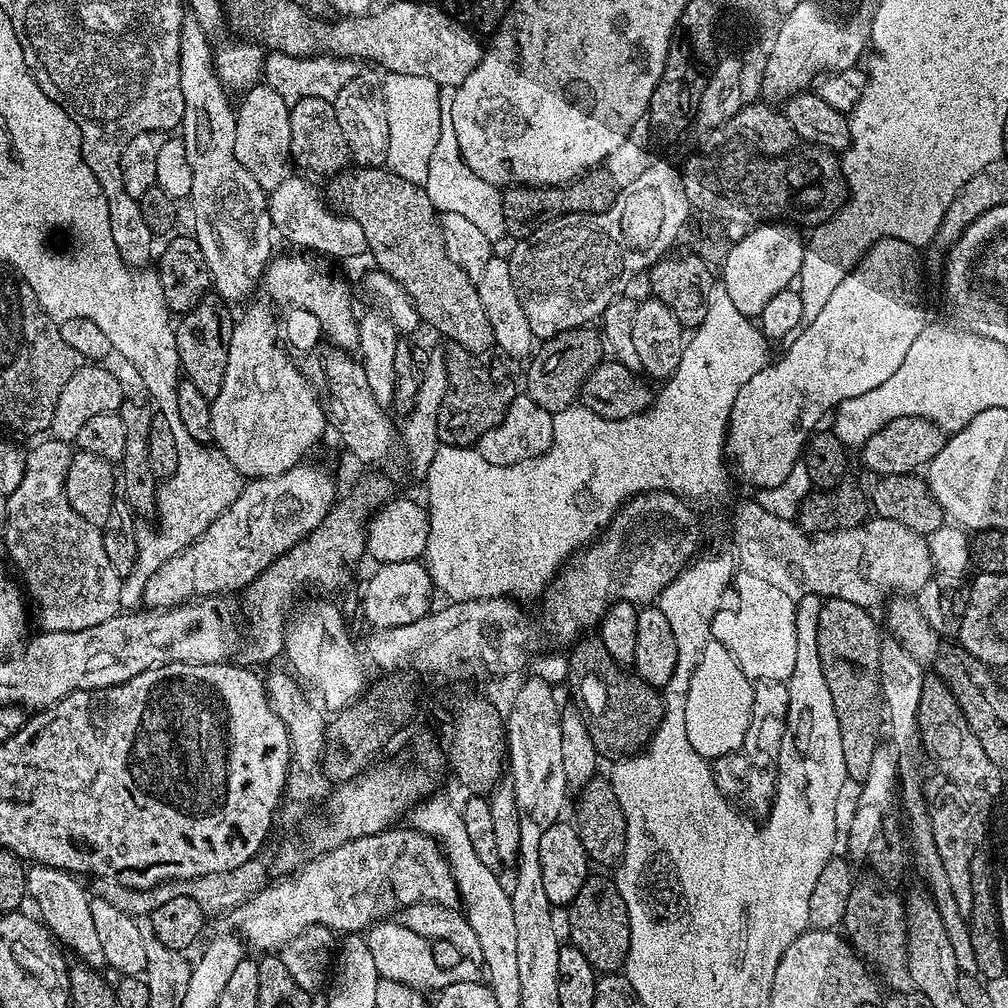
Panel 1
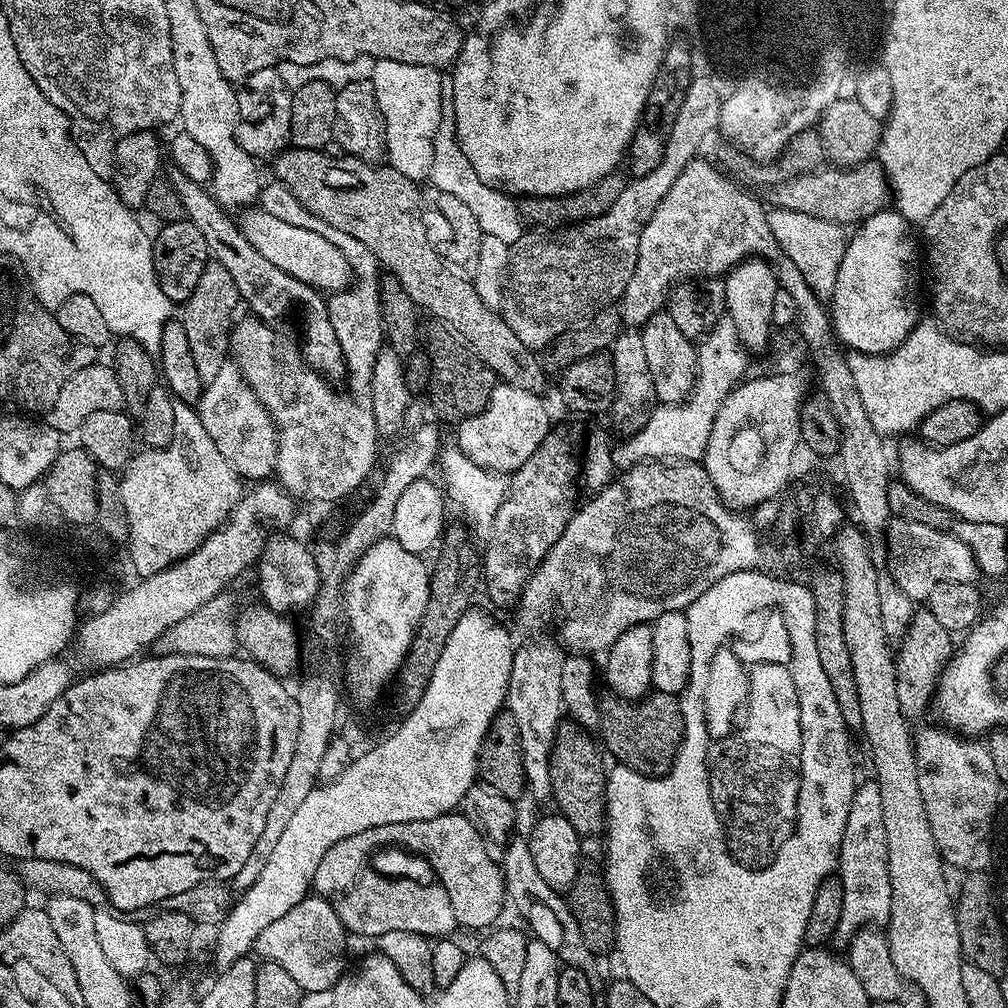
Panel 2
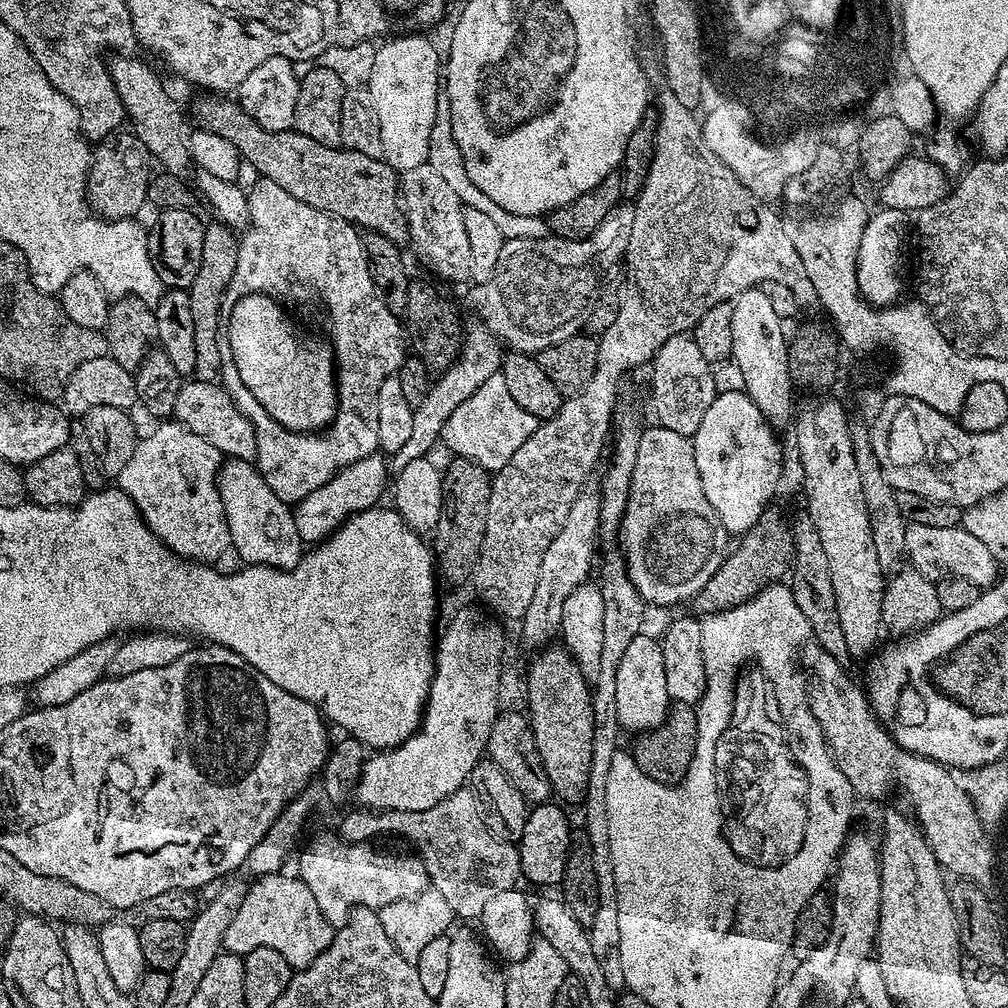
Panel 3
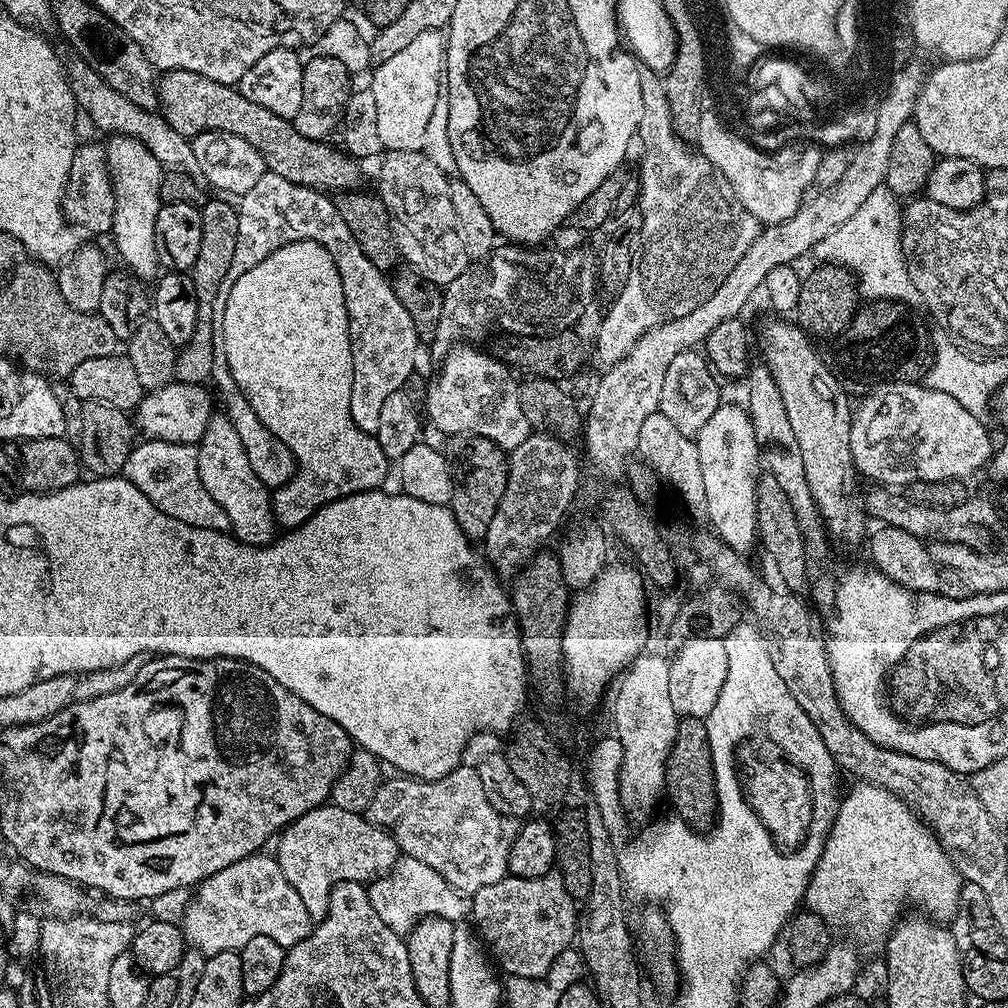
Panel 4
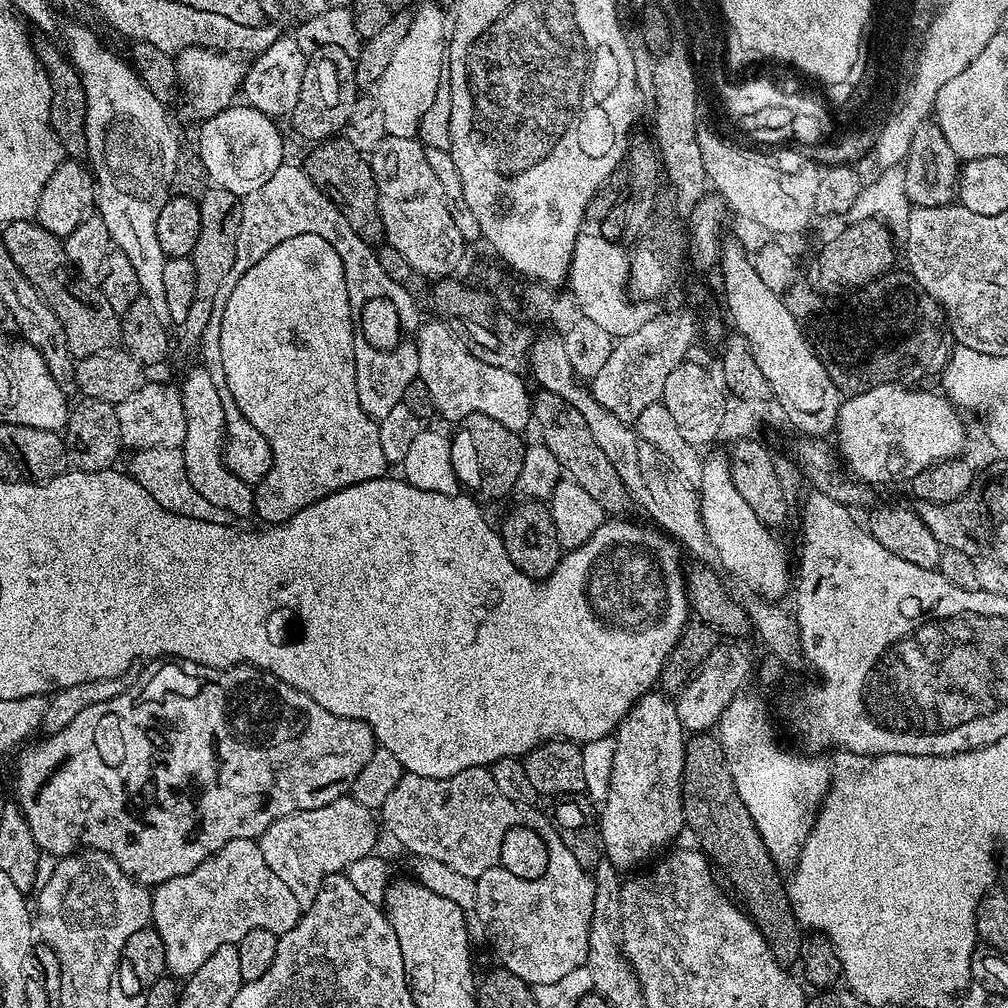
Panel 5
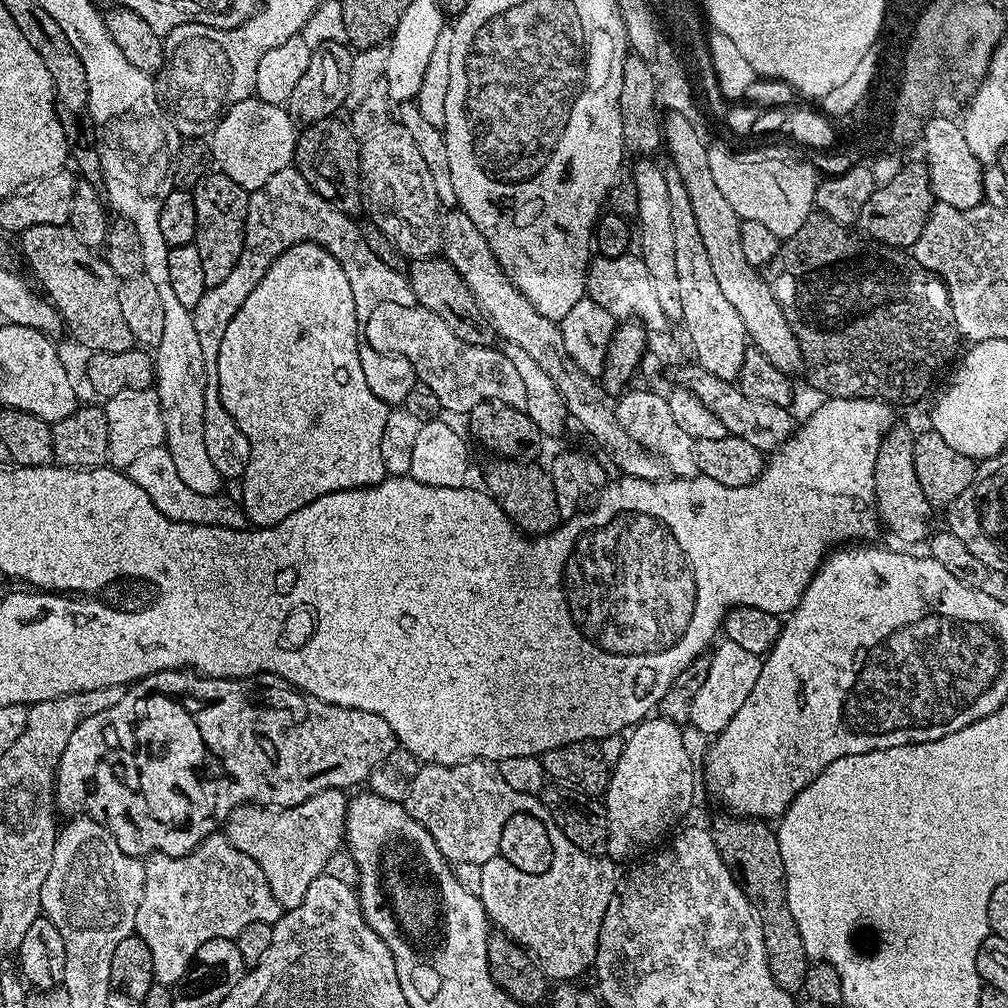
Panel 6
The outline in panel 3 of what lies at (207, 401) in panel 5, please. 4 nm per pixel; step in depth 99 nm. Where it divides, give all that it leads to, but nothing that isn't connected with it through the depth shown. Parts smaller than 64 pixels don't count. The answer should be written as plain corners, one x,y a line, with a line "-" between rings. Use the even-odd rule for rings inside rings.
225,459
221,463
220,473
216,475
216,485
218,494
222,498
222,510
226,510
226,522
232,539
231,551
233,553
236,551
244,559
245,565
265,564
271,568
294,567
306,551
305,541
301,540
298,534
298,526
294,526
293,509
286,502
282,502
282,498
278,498
278,494
270,490
270,486
266,486
255,463
247,460

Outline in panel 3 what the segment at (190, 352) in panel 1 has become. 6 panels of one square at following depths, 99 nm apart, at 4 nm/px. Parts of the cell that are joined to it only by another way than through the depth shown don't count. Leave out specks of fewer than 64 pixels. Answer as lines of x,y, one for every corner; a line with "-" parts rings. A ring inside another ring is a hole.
212,222
204,229
202,238
202,266
198,266
198,274
194,274
194,282
191,288
187,289
190,298
190,311
194,318
194,370
192,376
197,380
215,381
220,374
220,362
217,359
218,342
221,339
221,328
217,325
217,318
222,315
225,307
226,293
230,282
234,278
234,270
238,266
238,236
227,224

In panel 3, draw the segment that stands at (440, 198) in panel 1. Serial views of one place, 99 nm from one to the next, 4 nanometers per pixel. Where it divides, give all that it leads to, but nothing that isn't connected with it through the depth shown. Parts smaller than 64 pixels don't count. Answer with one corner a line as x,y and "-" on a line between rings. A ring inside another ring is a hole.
444,98
438,102
438,114
434,114
434,126
430,130
430,150
428,151
427,164
434,170
438,170
438,174
442,174
442,179
449,184
450,190
454,190
454,194
458,194
461,204
480,210
482,214
491,217
491,221
498,226
499,233
504,235
505,240
513,240
519,236
549,235
548,222
545,217
510,214
510,210
502,210
502,206
498,206
498,202
490,202
490,198
486,198
486,194
482,194
482,190
478,190
478,186
474,186
474,182
470,182
470,174
466,174
466,162
462,162
458,142
454,142
454,130
448,113
448,102

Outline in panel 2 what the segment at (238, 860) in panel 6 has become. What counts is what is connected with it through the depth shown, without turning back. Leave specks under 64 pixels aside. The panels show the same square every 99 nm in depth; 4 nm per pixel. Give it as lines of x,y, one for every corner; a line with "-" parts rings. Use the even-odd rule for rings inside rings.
309,894
302,902
298,902
298,906
294,906
294,910
282,914
282,918
276,922
270,922
270,926
258,934
254,952
261,961
278,962
278,966
282,966
282,970
286,970
286,974
298,982
301,993
317,992
334,986
345,975
344,951
348,948
348,940
350,941
349,933
344,931
333,901
319,894

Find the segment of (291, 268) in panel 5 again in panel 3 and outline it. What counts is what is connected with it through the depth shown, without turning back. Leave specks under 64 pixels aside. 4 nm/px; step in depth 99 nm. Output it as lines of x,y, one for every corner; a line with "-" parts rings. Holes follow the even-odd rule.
243,299
240,308
234,309
232,315
232,336
228,339
232,351
234,366
238,366
238,378
258,398
262,406
266,406
266,414
274,418
291,432
316,434
327,429
336,418
336,402
338,387
332,382
332,364
328,364
328,351
320,348
317,340
300,340
284,320
280,320
280,312
272,308
268,300
-
373,454
346,466
336,472
330,482
318,486
318,490
310,490
306,498
302,498
296,505
292,517
294,526
298,526
298,534
305,542
319,542
327,540
332,533
337,532
354,514
367,508
377,507
384,496
384,491
390,488
389,465
384,465
385,457

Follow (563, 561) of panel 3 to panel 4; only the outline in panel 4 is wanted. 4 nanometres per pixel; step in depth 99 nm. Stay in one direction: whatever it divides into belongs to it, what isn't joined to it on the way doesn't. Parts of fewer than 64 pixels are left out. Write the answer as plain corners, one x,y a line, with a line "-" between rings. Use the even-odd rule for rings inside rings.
923,67
913,69
897,76
893,84
892,96
888,96
883,111
878,117
879,123
871,137
859,145
860,149
853,154
845,166
845,173
837,184
830,186
820,194
812,194
804,201
804,205
790,218
781,224
769,224
742,254
742,262
730,270
730,274
714,294
698,306
698,310
690,310
686,318
678,318
650,330
634,345
612,368
603,373
604,377
596,384
592,392
592,405
586,408
586,419
582,424
582,437
588,447
588,456
592,459
592,468
604,480
616,482
625,475
628,454
636,452
638,434
650,414
660,410
662,398
662,381
666,378
666,370
670,370
670,362
678,358
678,354
703,345
704,340
719,326
721,322
735,320
740,311
748,304
748,299
763,285
766,274
774,270
774,266
792,264
799,256
811,253
828,234
842,226
847,219
857,213
863,203
871,201
877,195
876,187
884,184
884,175
890,166
890,150
894,147
894,138
898,130
906,126
915,114
915,102
920,87
926,79

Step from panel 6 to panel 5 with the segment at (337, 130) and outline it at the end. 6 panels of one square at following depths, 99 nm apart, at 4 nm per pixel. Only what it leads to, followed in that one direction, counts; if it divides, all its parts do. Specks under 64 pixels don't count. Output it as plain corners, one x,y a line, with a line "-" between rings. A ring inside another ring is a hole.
340,134
313,143
309,148
312,149
308,157
302,160
302,167
308,177
315,182
318,190
322,190
322,194
326,194
326,198
330,198
330,202
334,202
358,238
367,244
379,245
384,240
384,227
378,210
378,190
369,157

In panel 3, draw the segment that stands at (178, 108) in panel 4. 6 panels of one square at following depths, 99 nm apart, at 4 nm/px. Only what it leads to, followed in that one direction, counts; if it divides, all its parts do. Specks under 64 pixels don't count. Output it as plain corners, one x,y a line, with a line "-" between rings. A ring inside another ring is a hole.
220,94
205,97
192,108
200,123
197,125
233,144
241,161
247,167
249,164
257,177
282,186
282,190
294,194
298,202
306,202
306,206
314,206
314,210
347,220
357,229
371,230
397,242
407,237
408,224
404,221
404,209
399,205
398,173
382,158
368,156
352,146
326,146
295,130
262,130
235,99

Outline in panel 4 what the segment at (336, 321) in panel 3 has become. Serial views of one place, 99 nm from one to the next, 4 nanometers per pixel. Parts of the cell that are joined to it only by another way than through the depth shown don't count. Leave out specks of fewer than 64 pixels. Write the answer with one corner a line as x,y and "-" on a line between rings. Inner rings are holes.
267,170
254,182
247,192
248,212
256,216
256,240
264,240
260,248
270,255
282,245
299,240
313,240
326,250
330,250
330,258
334,258
334,266
338,266
338,274
342,278
342,290
348,298
348,325
350,326
350,342
352,343
352,365
354,366
354,386
350,390
350,414
354,422
363,432
375,434
378,430
378,413
386,403
390,394
401,391
407,376
417,371
416,347
422,344
414,330
414,322
410,322
410,314
406,314
406,306
398,302
398,294
394,294
389,277
377,270
374,262
362,254
362,246
354,242
354,234
350,234
350,226
342,222
342,214
338,214
333,197
317,192
314,188
298,186
294,182
286,182
286,178
278,178
278,174
-
214,336
214,370
211,383
216,384
215,395
218,400
220,395
220,400
224,403
223,415
230,418
234,430
238,430
238,438
242,438
242,446
246,449
246,458
250,458
250,467
254,469
254,474
262,478
262,482
269,490
278,489
295,474
296,459
282,441
274,438
274,434
270,434
266,426
262,426
258,414
254,414
254,406
250,406
246,394
242,394
242,390
234,382
234,374
230,374
230,362
226,362
226,356
220,356
223,349
224,336

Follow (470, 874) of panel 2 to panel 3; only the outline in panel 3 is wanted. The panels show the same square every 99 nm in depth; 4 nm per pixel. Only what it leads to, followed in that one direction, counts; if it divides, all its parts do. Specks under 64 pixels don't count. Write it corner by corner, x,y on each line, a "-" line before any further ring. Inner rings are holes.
471,787
459,788
454,794
442,798
438,806
421,812
403,812
402,810
359,810
352,812
340,824
339,835
349,844
363,844
375,841
375,836
384,836
393,832
413,844
415,855
424,862
424,868
430,877
431,887
450,905
453,917
475,921
483,913
484,907
493,896
504,889
511,889
521,879
520,850
515,843
505,842
492,833
484,813

